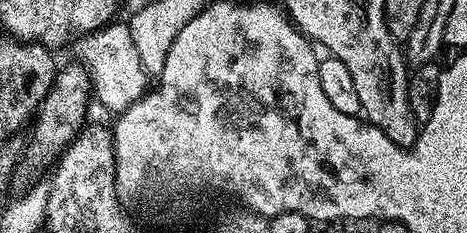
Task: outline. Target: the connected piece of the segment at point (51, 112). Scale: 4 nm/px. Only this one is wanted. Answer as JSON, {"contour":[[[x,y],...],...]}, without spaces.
{"contour":[[[70,64],[64,69],[62,66],[56,72],[53,87],[49,91],[49,95],[45,95],[45,99],[39,105],[38,113],[33,118],[33,124],[29,129],[31,141],[29,137],[25,145],[26,164],[28,161],[31,165],[49,164],[48,166],[50,166],[62,154],[63,150],[75,140],[88,120],[89,106],[93,101],[91,76],[87,74],[87,70],[82,65]]]}

